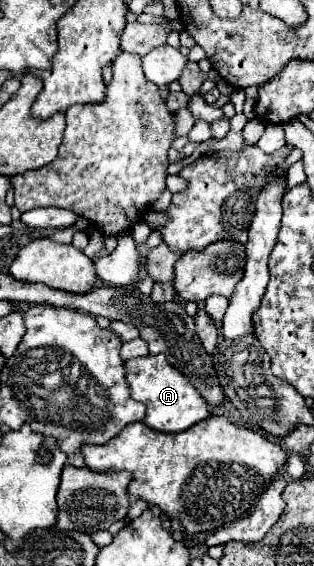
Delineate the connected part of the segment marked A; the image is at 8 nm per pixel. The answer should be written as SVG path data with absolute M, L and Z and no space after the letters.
M147 354L141 358L131 358L125 362L127 382L131 390L131 398L143 402L147 406L147 414L143 422L157 432L183 432L193 424L205 420L209 416L209 406L199 396L199 392L185 380L177 368L173 368L163 354Z

